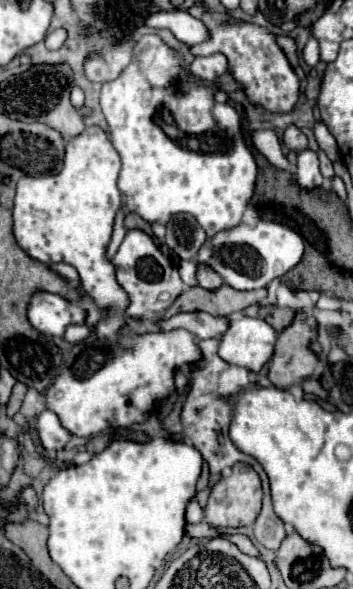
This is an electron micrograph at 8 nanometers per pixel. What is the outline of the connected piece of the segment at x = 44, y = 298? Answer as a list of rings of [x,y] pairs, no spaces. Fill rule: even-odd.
[[[38,292],[30,300],[28,320],[46,336],[62,336],[68,324],[82,324],[84,310],[76,302],[68,302],[58,294]]]

